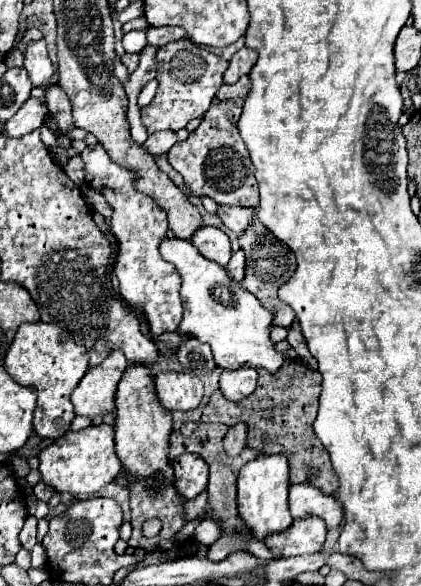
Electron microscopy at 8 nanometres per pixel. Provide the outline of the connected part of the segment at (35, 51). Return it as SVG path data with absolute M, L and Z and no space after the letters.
M22 36L16 38L16 46L22 50L24 54L24 68L28 70L28 76L32 80L34 86L42 88L44 92L48 90L48 80L54 76L54 66L48 58L48 52L46 52L46 42L44 40L38 40L34 44L22 44L20 42Z

